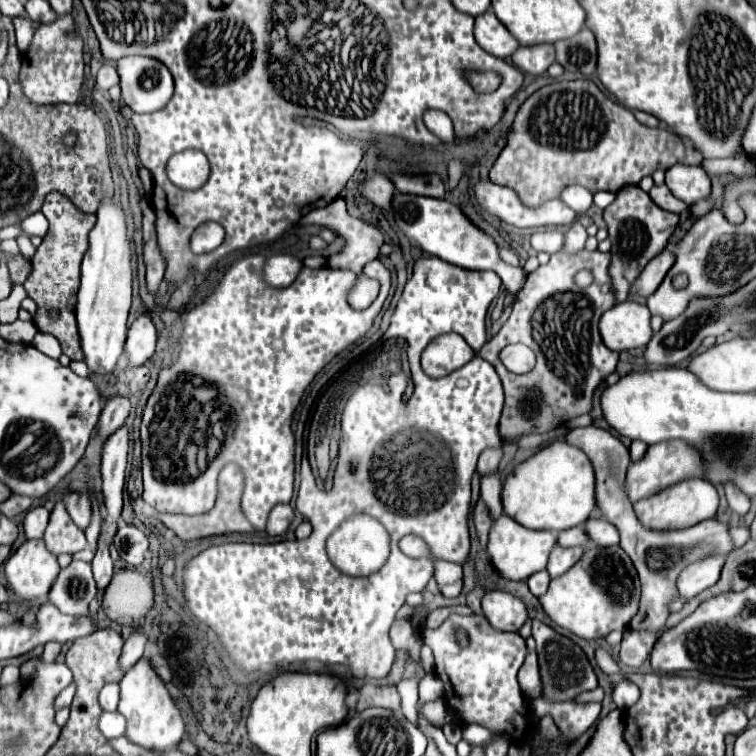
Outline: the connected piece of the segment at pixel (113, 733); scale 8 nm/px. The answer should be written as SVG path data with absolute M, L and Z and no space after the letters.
M103 713L101 719L99 719L99 729L101 733L107 737L107 739L115 739L115 737L121 737L125 735L125 727L127 727L127 721L123 719L121 713Z

